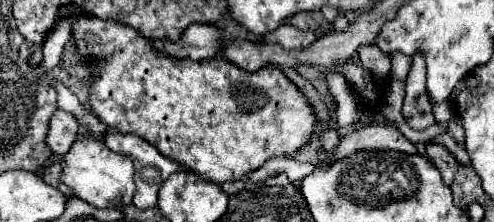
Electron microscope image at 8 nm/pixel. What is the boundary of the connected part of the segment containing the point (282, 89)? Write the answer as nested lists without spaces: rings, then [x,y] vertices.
[[[81,16],[81,20],[77,20],[77,24],[73,26],[73,38],[75,38],[77,48],[81,50],[81,54],[91,54],[93,52],[95,58],[99,58],[99,54],[107,54],[107,60],[101,60],[95,66],[95,82],[93,82],[93,88],[89,90],[89,102],[91,102],[93,112],[99,116],[99,120],[103,124],[115,128],[121,134],[135,134],[135,136],[143,138],[145,142],[153,144],[163,156],[179,162],[185,170],[197,174],[199,178],[203,178],[207,182],[223,184],[223,182],[231,182],[231,180],[241,180],[245,174],[261,168],[271,158],[293,156],[295,152],[305,148],[311,142],[311,138],[313,138],[313,132],[315,132],[315,126],[317,126],[315,110],[313,110],[311,102],[305,98],[305,94],[283,72],[275,72],[273,68],[265,66],[259,72],[249,74],[249,72],[243,72],[237,66],[229,64],[225,58],[211,58],[211,60],[199,60],[199,62],[189,60],[189,58],[187,60],[171,60],[171,58],[159,54],[151,46],[151,42],[143,42],[141,36],[133,28],[127,28],[123,24],[105,24],[105,20],[99,20],[95,16]]]

